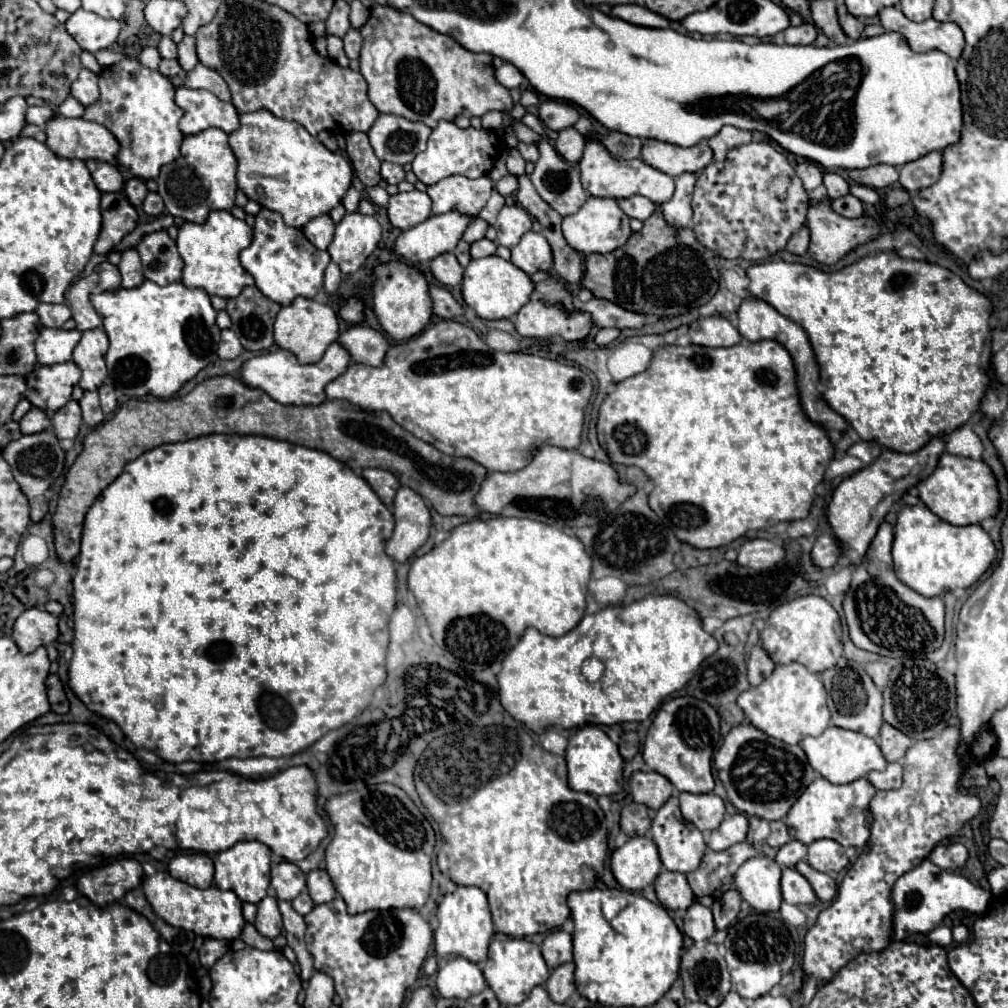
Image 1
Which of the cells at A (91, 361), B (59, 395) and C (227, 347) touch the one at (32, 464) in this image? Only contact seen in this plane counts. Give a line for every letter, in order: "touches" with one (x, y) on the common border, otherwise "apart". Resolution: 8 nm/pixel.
A: apart
B: apart
C: apart

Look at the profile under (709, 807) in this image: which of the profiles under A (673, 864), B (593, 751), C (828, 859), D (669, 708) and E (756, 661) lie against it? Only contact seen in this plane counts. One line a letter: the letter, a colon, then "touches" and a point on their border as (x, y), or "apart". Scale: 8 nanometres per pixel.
A: touches (685, 818)
B: apart
C: apart
D: touches (695, 793)
E: apart

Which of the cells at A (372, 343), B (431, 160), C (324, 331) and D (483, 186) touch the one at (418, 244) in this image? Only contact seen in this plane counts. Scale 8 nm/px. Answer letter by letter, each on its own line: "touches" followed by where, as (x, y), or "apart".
A: apart
B: apart
C: apart
D: touches (456, 212)

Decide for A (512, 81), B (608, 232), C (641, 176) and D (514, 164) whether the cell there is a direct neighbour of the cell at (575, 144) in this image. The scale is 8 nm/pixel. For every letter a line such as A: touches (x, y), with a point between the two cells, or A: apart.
A: apart
B: apart
C: touches (583, 151)
D: apart

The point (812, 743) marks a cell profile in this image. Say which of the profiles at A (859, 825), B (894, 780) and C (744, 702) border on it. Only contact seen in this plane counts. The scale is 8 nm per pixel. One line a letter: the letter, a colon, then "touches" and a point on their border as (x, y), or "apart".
A: touches (839, 783)
B: touches (877, 770)
C: touches (817, 734)

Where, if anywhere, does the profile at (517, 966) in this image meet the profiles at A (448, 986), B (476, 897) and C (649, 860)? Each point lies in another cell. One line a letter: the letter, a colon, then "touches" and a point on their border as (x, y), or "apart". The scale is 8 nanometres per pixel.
A: touches (482, 975)
B: touches (487, 950)
C: apart

